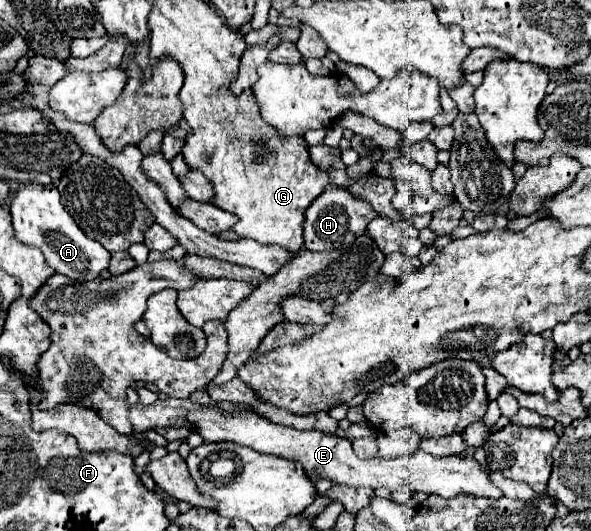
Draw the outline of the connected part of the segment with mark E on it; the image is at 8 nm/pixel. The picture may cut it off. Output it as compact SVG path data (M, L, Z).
M211 405L201 411L189 413L189 419L195 423L197 433L205 441L233 441L237 445L251 447L259 453L277 455L283 459L299 461L305 469L305 473L311 477L311 481L317 479L331 479L339 485L351 485L351 487L369 487L379 489L387 487L389 491L403 491L403 483L409 485L415 491L435 493L445 499L453 495L473 495L473 497L503 497L503 491L495 487L489 479L487 467L477 463L471 455L447 455L447 457L435 457L425 451L417 451L413 457L397 457L397 459L359 459L353 453L353 447L347 439L341 439L337 435L325 435L319 431L297 431L293 427L283 427L277 423L271 423L269 419L253 413L253 411L223 411L217 405Z

